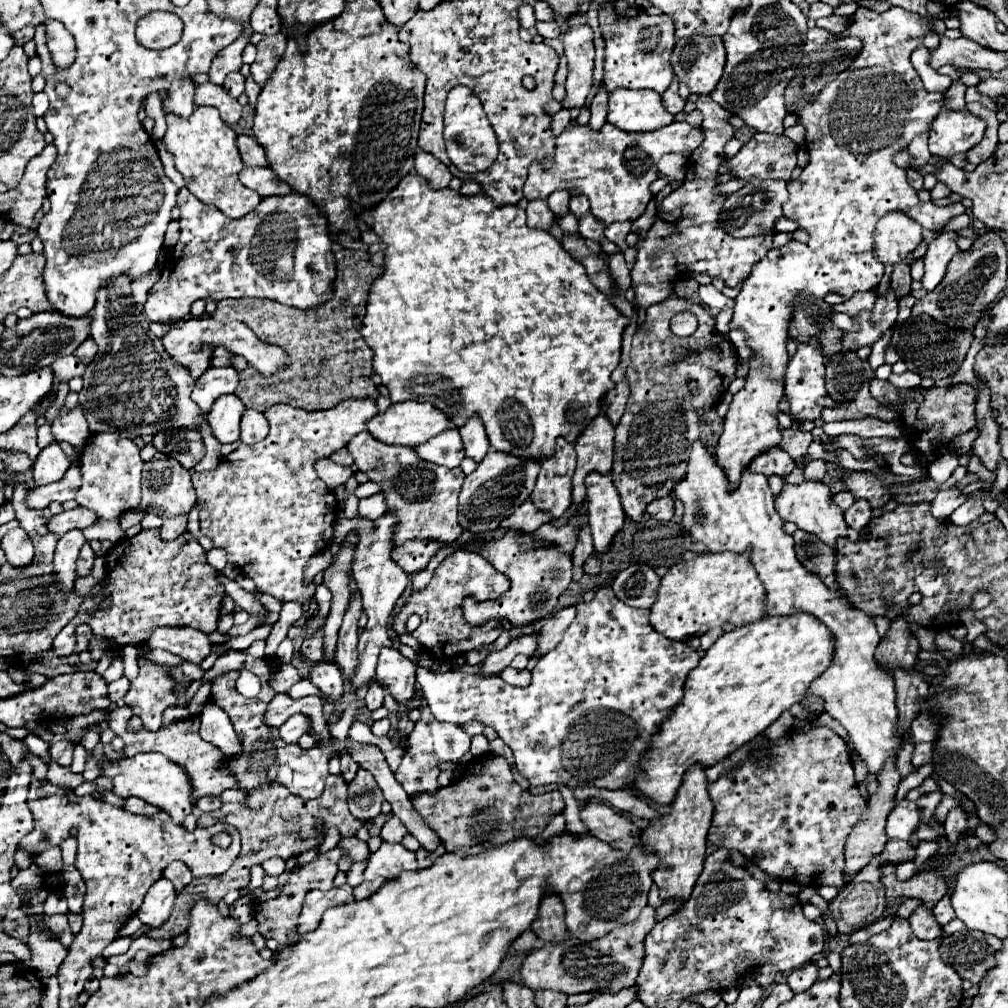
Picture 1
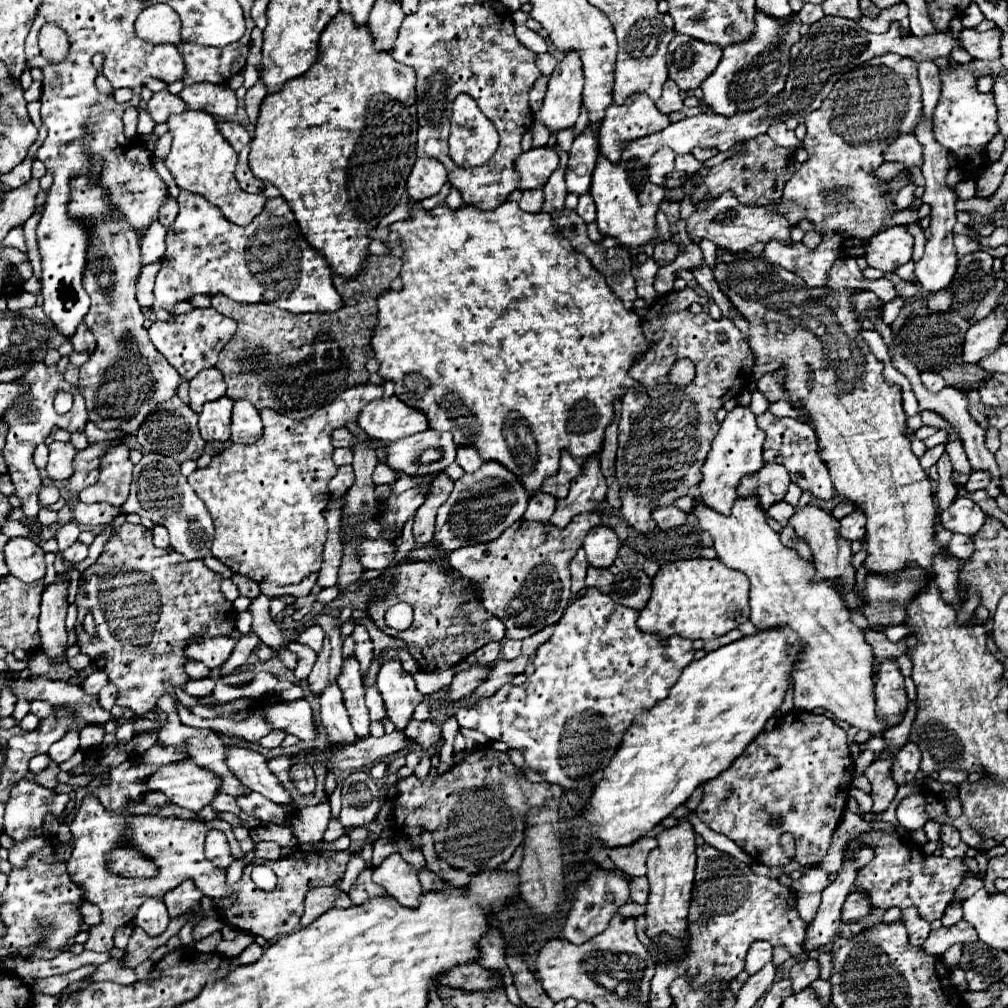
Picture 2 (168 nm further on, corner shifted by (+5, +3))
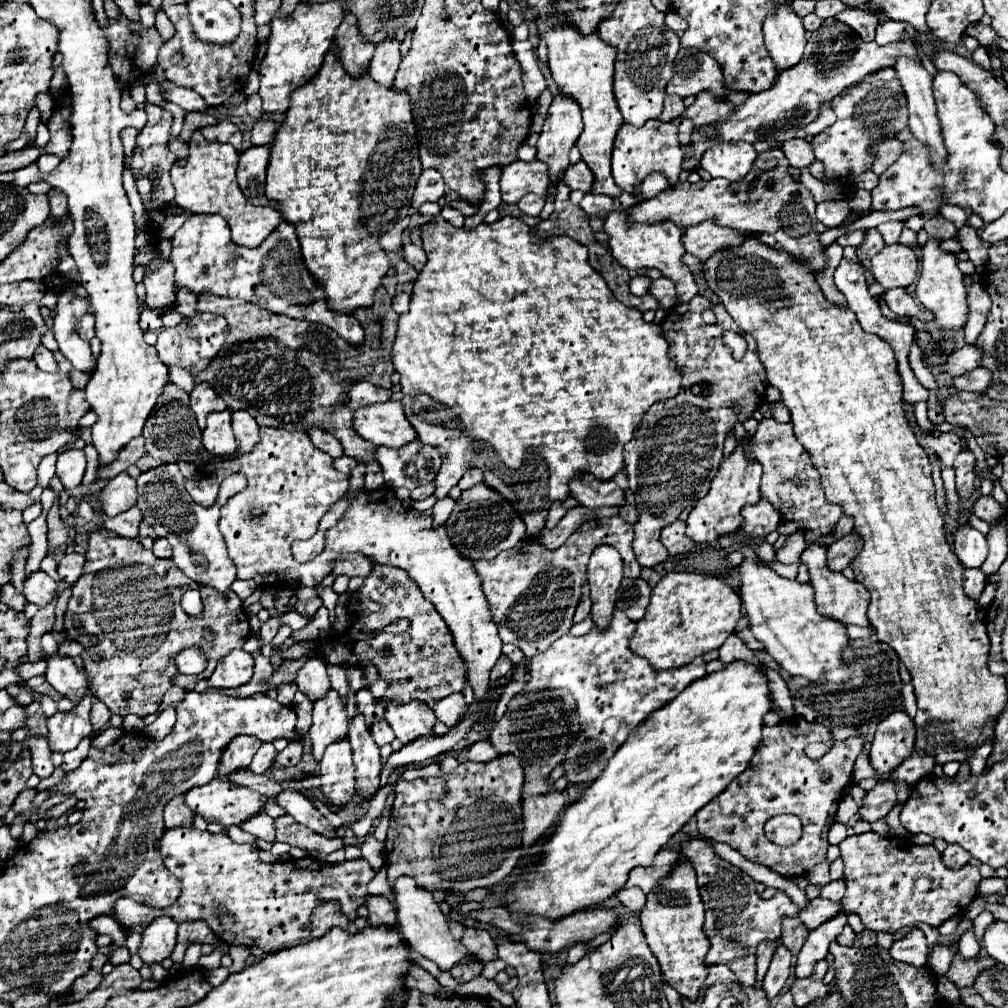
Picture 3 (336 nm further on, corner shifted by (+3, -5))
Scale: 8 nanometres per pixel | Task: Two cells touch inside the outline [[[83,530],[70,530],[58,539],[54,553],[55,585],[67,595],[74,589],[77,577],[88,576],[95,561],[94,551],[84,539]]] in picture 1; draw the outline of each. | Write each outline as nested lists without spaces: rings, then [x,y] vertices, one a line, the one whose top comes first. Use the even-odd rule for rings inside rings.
[[[78,529],[65,532],[58,539],[55,549],[53,558],[55,585],[65,595],[74,589],[74,583],[77,580],[78,555],[81,547],[87,544],[82,532],[83,530]]]
[[[84,544],[81,547],[80,553],[77,559],[77,577],[88,576],[94,565],[95,555],[94,551],[90,547],[90,544]]]

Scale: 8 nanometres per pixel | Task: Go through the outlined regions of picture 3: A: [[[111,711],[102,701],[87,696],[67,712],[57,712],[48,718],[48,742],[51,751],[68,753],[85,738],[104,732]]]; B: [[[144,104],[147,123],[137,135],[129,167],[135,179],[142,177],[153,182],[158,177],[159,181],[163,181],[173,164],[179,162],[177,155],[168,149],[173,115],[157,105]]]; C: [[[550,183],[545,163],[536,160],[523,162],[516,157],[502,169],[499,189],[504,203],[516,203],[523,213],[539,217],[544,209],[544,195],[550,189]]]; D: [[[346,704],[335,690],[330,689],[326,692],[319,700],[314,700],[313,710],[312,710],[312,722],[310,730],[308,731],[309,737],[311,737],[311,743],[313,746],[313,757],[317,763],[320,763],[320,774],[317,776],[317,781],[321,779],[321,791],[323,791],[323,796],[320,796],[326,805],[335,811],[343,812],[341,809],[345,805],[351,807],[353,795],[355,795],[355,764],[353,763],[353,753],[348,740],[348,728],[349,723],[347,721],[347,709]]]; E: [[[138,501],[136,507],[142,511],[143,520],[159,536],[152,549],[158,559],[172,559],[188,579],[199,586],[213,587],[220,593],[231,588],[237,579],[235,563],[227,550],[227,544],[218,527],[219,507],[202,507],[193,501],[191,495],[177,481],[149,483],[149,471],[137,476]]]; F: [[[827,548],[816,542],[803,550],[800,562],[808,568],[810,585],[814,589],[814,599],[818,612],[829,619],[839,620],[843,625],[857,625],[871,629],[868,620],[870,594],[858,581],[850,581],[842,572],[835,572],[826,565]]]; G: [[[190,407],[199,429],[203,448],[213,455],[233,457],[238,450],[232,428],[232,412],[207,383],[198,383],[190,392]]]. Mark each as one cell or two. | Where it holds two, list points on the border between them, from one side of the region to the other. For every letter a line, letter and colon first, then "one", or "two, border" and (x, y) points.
A: two, border (95, 700), (91, 704), (89, 711), (89, 722), (92, 727), (90, 737)
B: one
C: two, border (543, 196), (529, 192), (516, 204)
D: two, border (347, 738), (343, 737), (331, 742), (325, 748), (320, 763)
E: two, border (159, 538), (163, 536), (168, 541), (171, 548), (170, 557)
F: one
G: two, border (227, 410), (212, 412), (206, 418), (204, 430)

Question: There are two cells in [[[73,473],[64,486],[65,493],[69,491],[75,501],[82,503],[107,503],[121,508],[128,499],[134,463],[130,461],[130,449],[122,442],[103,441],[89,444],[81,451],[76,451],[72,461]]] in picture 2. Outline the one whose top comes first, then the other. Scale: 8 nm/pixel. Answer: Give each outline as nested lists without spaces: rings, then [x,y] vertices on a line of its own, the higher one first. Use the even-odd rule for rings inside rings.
[[[110,441],[89,444],[88,447],[81,451],[76,451],[76,455],[72,461],[73,473],[67,479],[64,486],[65,493],[69,491],[71,496],[83,491],[86,487],[96,483],[99,475],[99,458],[103,455],[104,450]]]
[[[111,442],[99,458],[99,475],[96,483],[83,489],[83,491],[74,495],[75,501],[82,503],[107,503],[111,506],[121,508],[121,505],[128,499],[134,463],[130,461],[130,449],[122,442]]]

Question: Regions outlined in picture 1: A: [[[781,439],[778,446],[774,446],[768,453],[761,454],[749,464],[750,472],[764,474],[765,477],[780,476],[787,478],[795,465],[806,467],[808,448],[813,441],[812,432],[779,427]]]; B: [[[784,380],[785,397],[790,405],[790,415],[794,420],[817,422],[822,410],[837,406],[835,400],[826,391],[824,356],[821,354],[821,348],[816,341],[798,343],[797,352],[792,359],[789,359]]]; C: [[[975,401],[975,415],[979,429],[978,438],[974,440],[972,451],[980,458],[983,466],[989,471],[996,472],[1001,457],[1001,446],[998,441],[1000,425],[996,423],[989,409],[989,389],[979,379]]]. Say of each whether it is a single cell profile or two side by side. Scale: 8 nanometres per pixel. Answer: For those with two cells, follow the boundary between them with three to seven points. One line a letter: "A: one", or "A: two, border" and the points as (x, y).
A: two, border (779, 445), (788, 454), (795, 464)
B: one
C: one

